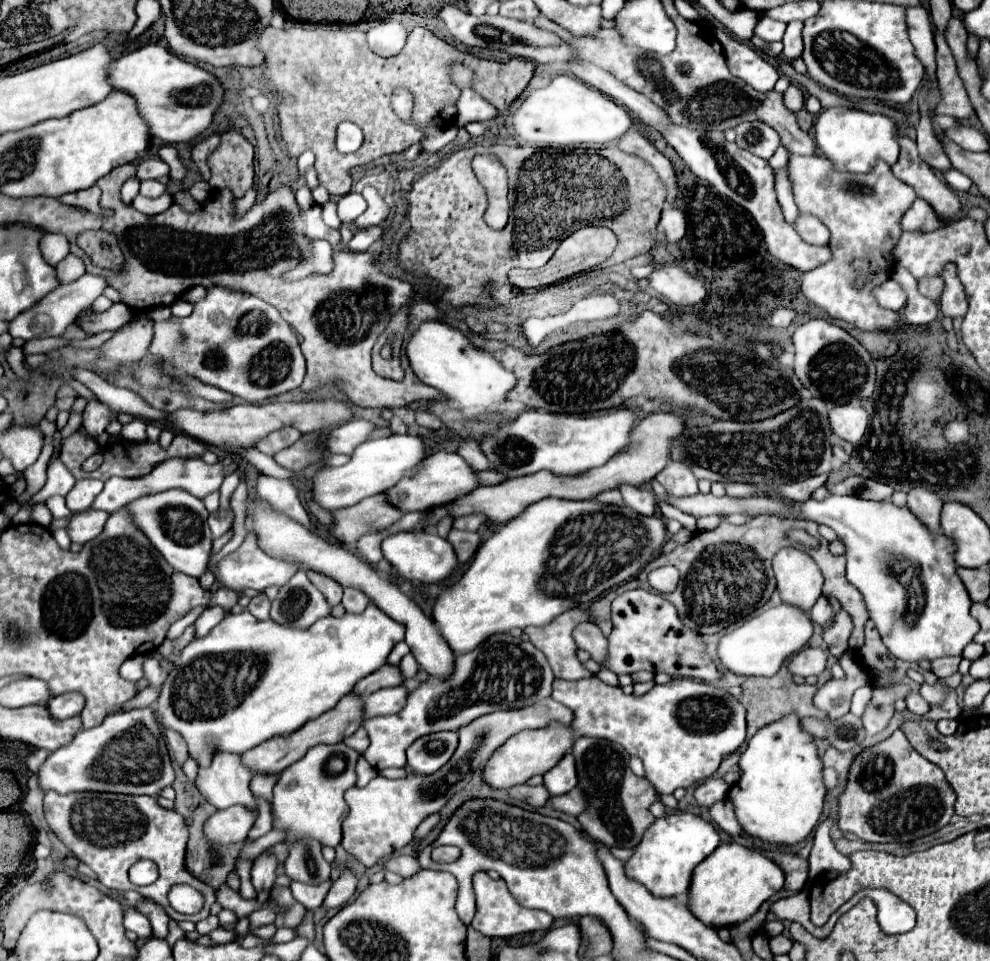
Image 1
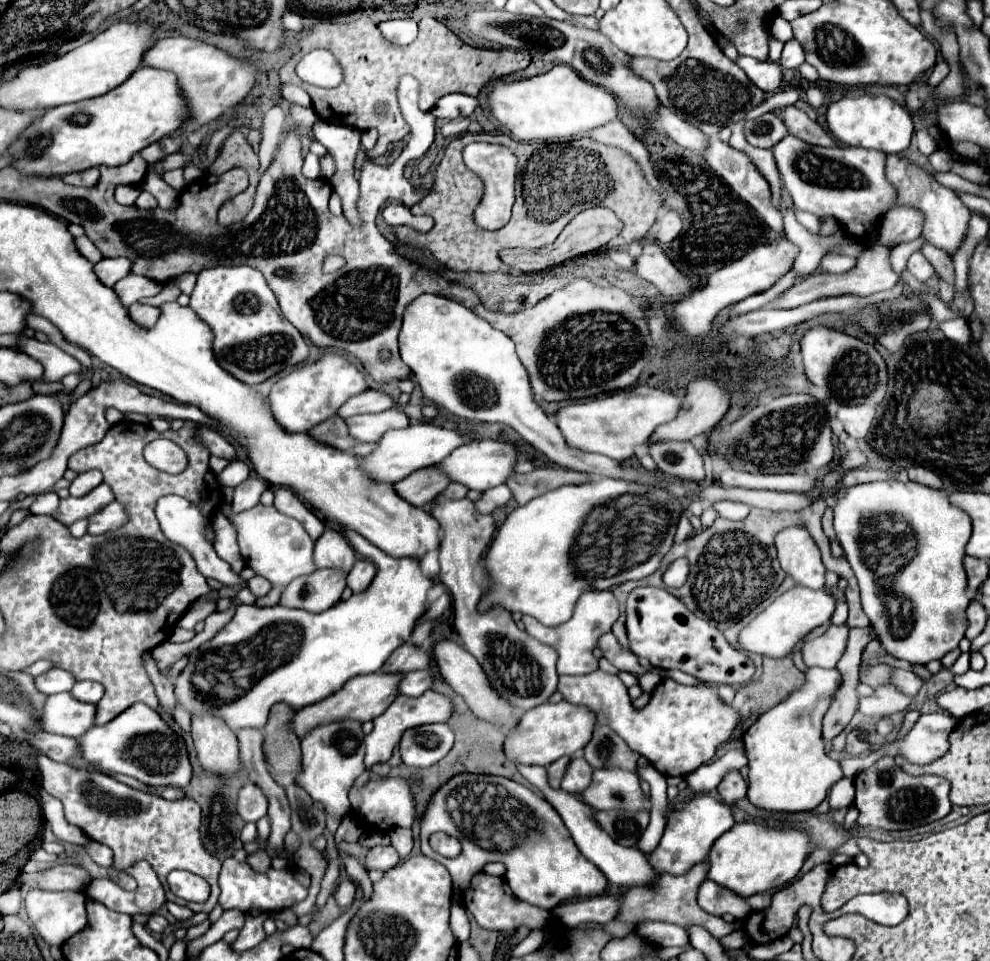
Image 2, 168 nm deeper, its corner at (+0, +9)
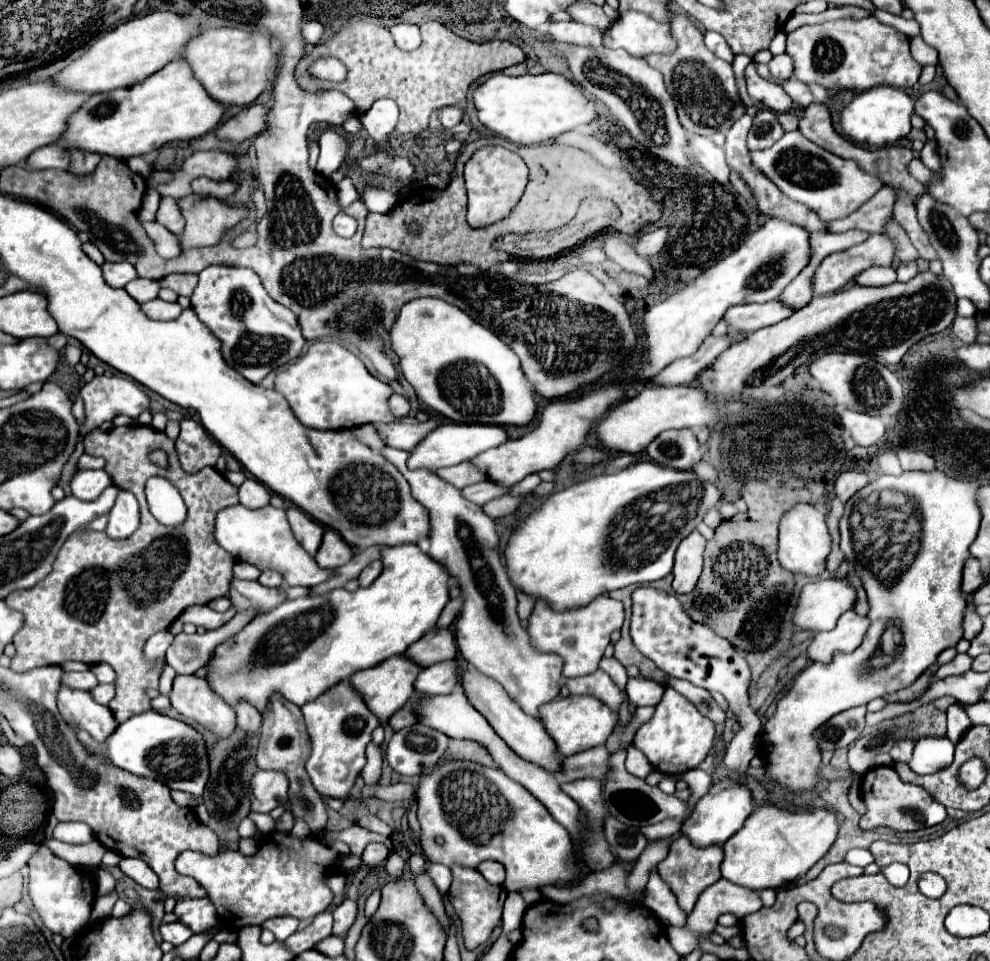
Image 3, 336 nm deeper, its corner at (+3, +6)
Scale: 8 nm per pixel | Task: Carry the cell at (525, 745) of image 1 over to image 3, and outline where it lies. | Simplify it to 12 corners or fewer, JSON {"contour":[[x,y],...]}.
{"contour":[[589,696],[539,708],[561,758],[605,744],[617,716]]}

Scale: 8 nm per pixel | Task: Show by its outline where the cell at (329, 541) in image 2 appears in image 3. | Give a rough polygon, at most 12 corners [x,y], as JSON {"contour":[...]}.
{"contour":[[325,530],[315,562],[337,568],[353,558],[351,546],[335,532]]}

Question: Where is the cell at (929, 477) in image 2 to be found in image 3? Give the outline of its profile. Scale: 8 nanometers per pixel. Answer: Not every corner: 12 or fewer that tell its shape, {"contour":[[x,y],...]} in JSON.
{"contour":[[901,450],[903,470],[935,470],[935,460],[925,452]]}

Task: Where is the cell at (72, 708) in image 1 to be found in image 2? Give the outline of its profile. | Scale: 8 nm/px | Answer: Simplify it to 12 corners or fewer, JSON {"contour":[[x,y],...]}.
{"contour":[[78,681],[72,695],[80,701],[98,703],[104,685]]}

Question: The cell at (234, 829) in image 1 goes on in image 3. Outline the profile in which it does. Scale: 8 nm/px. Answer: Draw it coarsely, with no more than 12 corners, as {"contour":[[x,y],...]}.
{"contour":[[281,772],[251,778],[251,812],[285,804],[289,782]]}

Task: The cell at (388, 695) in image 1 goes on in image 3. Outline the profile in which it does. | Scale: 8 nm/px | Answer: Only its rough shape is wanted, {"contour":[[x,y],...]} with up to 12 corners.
{"contour":[[445,660],[419,672],[415,692],[449,694],[457,662]]}

